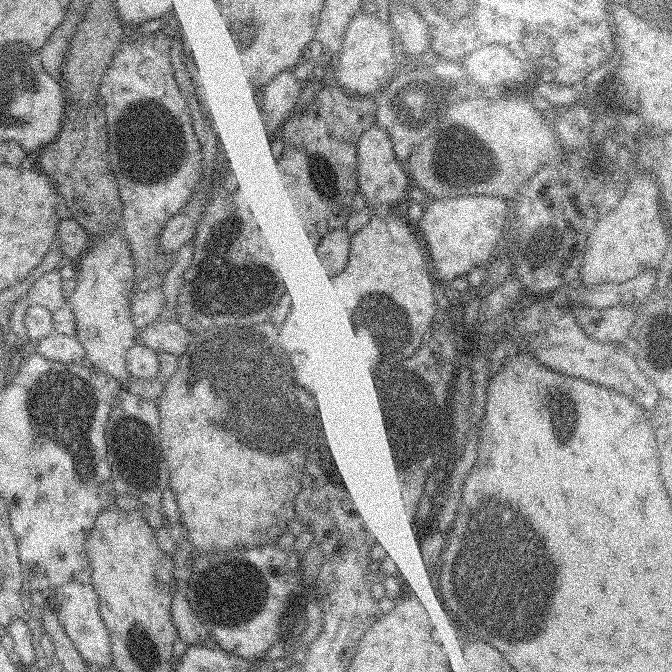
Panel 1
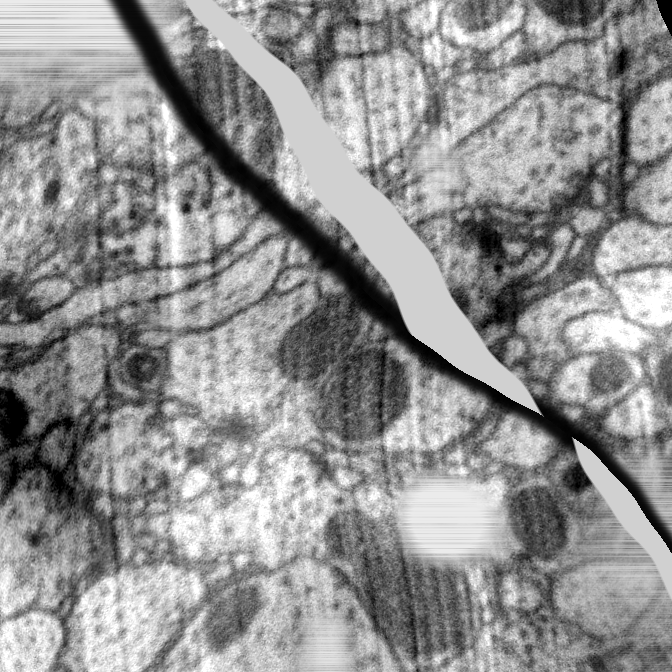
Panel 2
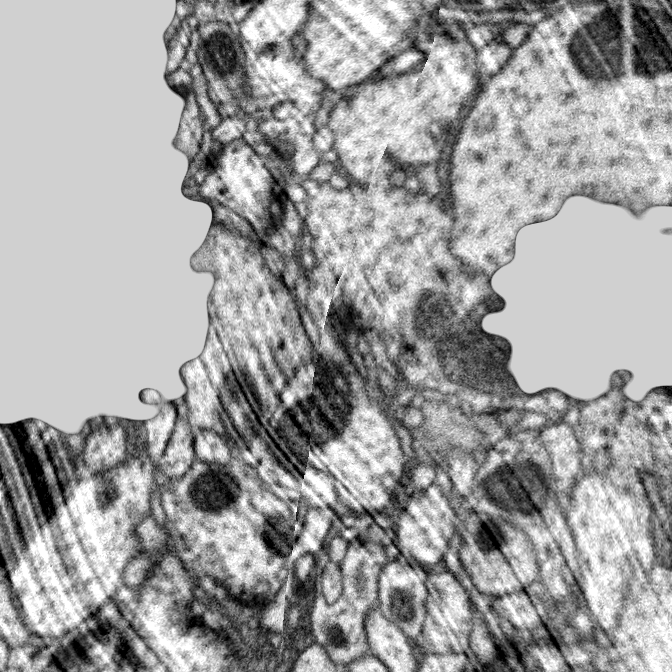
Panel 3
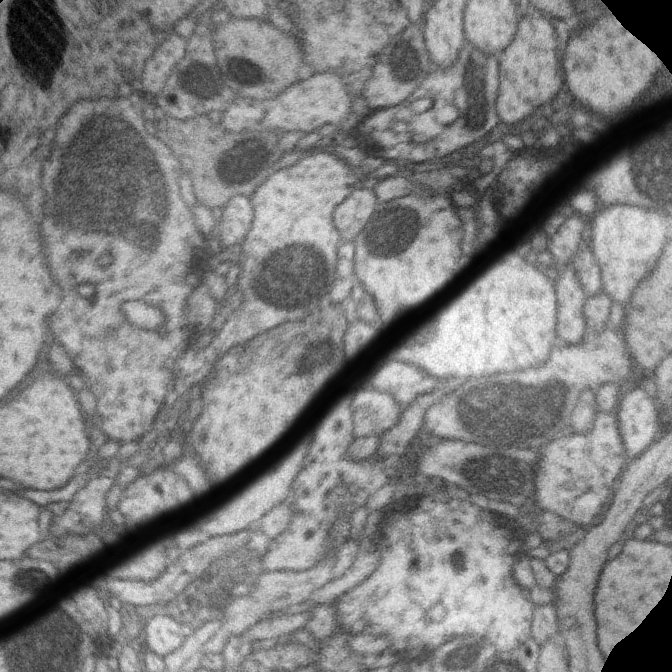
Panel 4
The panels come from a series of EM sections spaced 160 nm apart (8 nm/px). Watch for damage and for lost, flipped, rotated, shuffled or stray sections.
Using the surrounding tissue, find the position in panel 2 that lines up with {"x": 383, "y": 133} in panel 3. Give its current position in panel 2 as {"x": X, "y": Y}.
{"x": 134, "y": 622}

